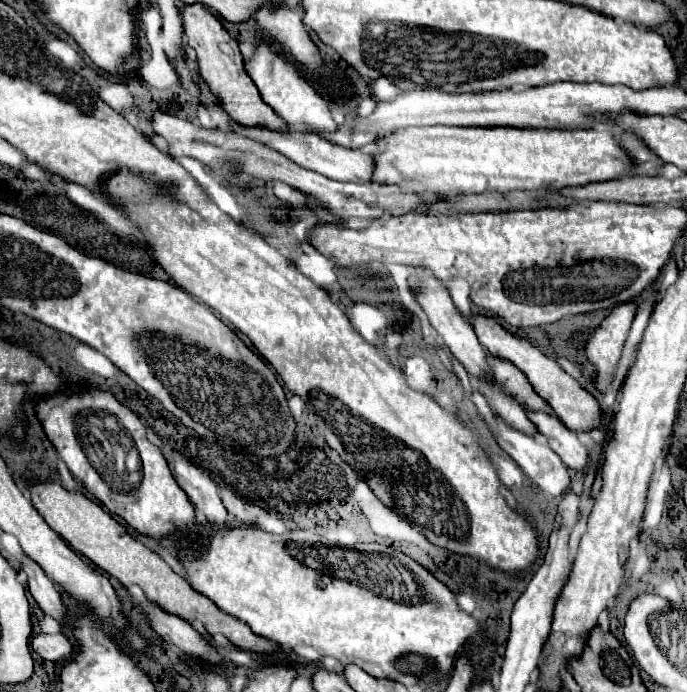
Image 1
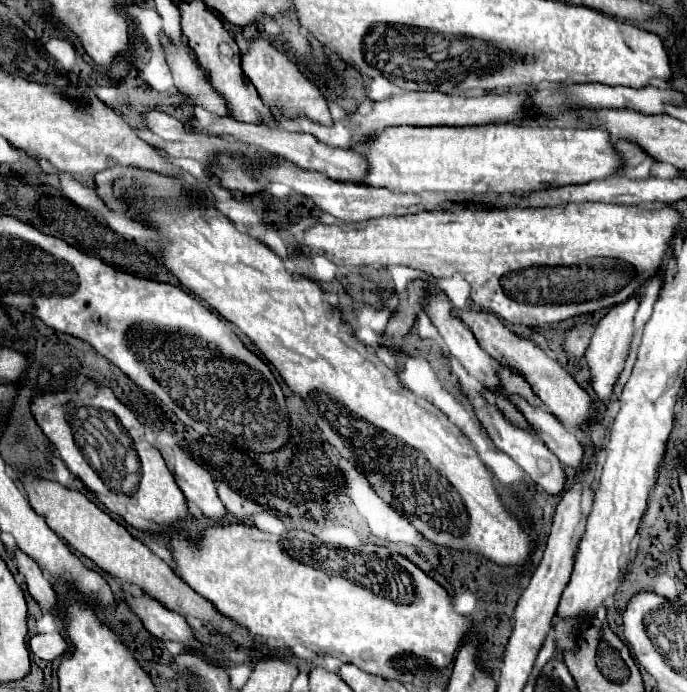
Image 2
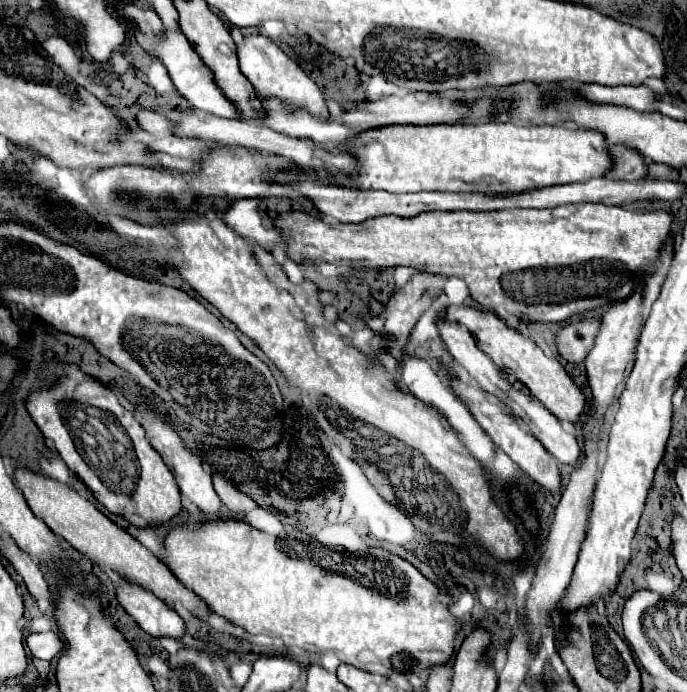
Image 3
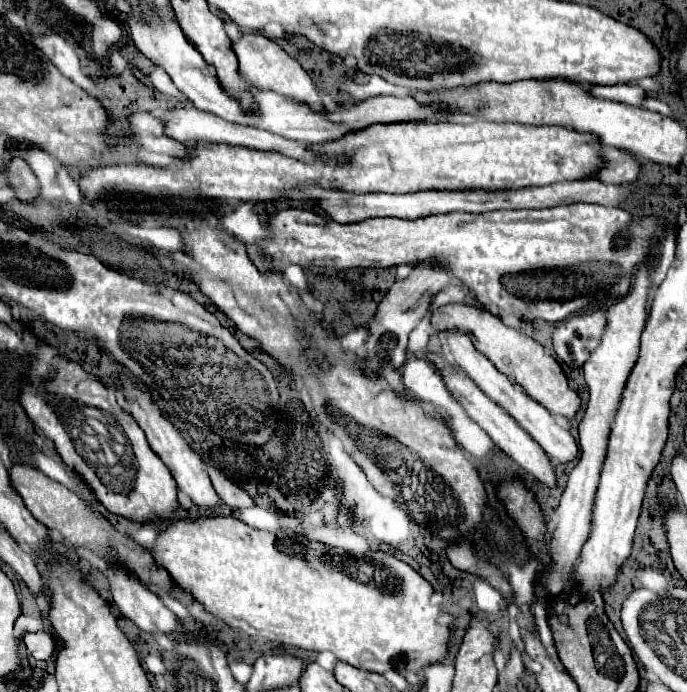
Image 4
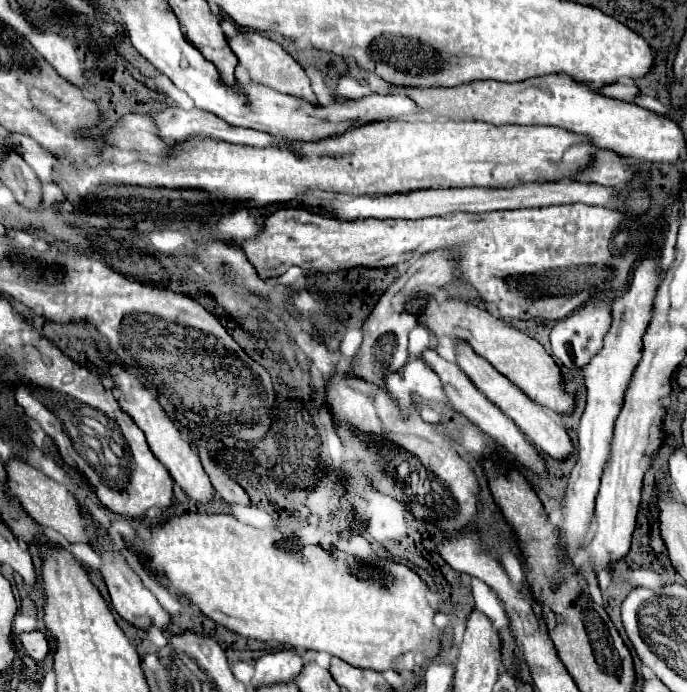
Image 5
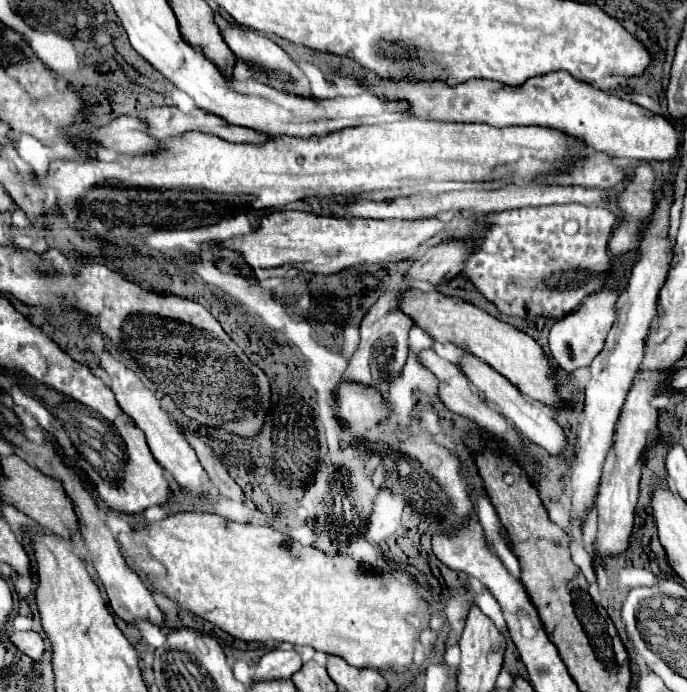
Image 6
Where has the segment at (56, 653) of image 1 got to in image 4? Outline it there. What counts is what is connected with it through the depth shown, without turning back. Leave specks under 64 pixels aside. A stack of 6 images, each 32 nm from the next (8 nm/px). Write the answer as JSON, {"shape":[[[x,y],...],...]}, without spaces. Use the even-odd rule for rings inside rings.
{"shape":[[[32,632],[32,634],[24,634],[22,642],[28,650],[28,654],[36,660],[48,660],[54,650],[56,650],[56,640],[50,632]]]}

